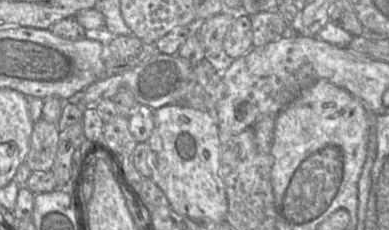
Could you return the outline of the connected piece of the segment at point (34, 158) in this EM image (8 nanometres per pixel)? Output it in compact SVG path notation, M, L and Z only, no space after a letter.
M43 118L34 123L30 138L30 151L25 159L32 172L46 172L53 167L59 143L57 125Z

